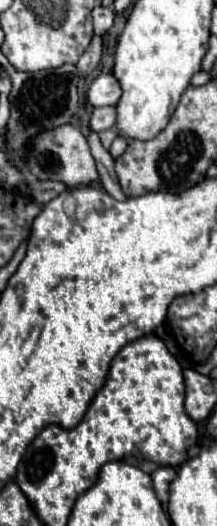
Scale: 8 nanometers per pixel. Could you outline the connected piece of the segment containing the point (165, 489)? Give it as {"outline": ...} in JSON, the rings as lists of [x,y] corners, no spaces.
{"outline":[[[161,466],[157,468],[151,478],[153,478],[153,484],[155,484],[155,492],[157,492],[157,498],[159,502],[165,506],[167,504],[167,496],[169,496],[169,484],[171,480],[177,476],[177,470],[171,468],[171,466]]]}

